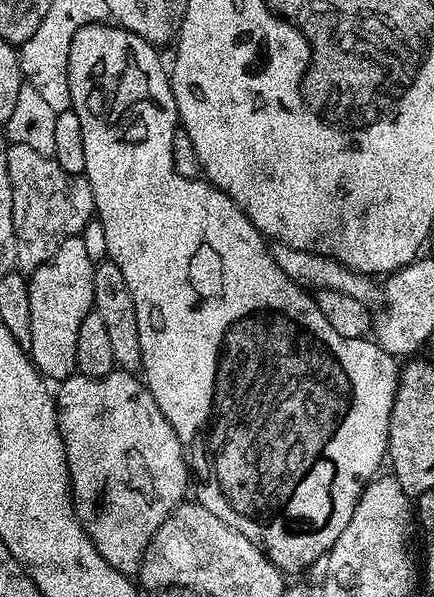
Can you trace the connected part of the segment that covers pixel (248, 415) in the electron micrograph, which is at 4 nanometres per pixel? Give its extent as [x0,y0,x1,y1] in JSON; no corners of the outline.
[68,22,398,574]

